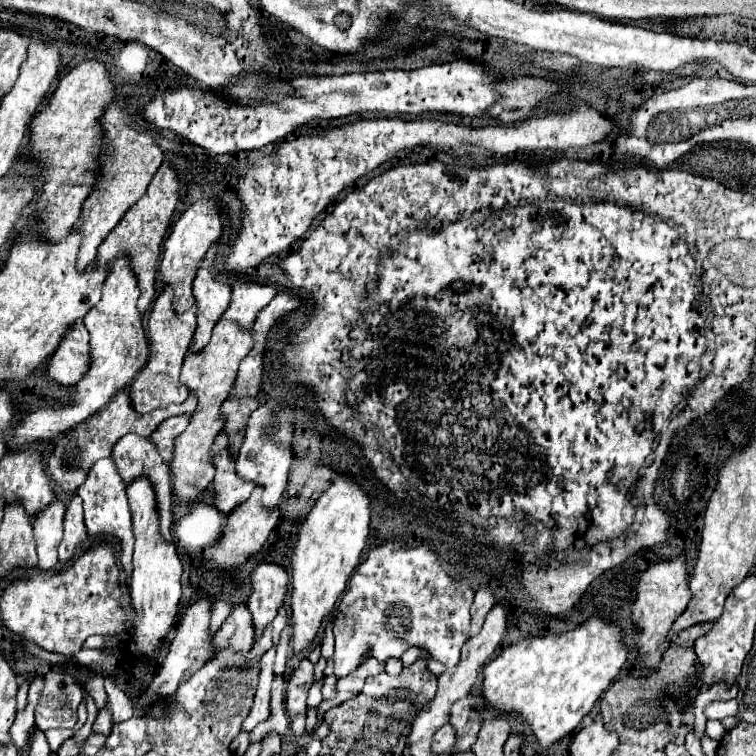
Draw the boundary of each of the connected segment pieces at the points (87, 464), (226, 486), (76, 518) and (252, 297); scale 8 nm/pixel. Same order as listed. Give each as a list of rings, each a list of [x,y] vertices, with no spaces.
[[[127,389],[119,391],[111,403],[107,403],[107,407],[103,407],[103,419],[97,419],[97,417],[91,417],[83,423],[79,423],[75,429],[67,431],[65,435],[61,435],[57,441],[55,441],[55,449],[49,457],[49,473],[51,477],[57,481],[57,485],[61,485],[61,489],[65,493],[73,493],[87,477],[87,471],[93,467],[93,463],[97,459],[103,459],[103,457],[109,457],[111,455],[111,449],[113,445],[125,435],[125,433],[139,433],[139,435],[151,435],[155,431],[155,427],[159,427],[159,423],[163,423],[165,419],[173,417],[173,415],[181,415],[181,413],[193,413],[197,407],[197,399],[195,395],[189,395],[181,405],[171,405],[171,407],[165,407],[165,409],[155,409],[147,415],[139,415],[135,409],[133,409],[133,401],[131,401],[131,395]]]
[[[219,433],[215,443],[213,443],[213,455],[215,455],[215,479],[213,479],[213,489],[215,489],[215,507],[223,513],[231,513],[239,503],[249,499],[251,491],[255,489],[255,483],[247,483],[247,479],[239,479],[235,475],[235,459],[229,453],[227,447],[227,435]]]
[[[73,495],[65,511],[65,535],[59,545],[59,561],[69,561],[75,555],[77,545],[83,543],[85,537],[87,529],[83,523],[83,501],[79,499],[79,495]]]
[[[251,279],[235,281],[231,305],[223,313],[223,317],[237,321],[241,327],[251,327],[255,315],[275,297],[275,293],[277,289],[271,285],[261,285]]]

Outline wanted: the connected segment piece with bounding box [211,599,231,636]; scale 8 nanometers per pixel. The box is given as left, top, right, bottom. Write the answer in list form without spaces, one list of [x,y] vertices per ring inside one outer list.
[[[219,599],[213,607],[213,617],[211,617],[211,632],[213,636],[217,633],[219,625],[225,621],[225,617],[231,613],[231,603],[227,599]]]

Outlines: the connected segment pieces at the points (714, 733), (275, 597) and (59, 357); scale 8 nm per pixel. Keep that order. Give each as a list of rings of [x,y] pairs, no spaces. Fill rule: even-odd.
[[[719,720],[707,721],[705,732],[710,738],[718,742],[721,742],[723,737],[727,733]]]
[[[259,563],[249,573],[249,581],[251,581],[251,595],[247,599],[247,605],[253,613],[255,637],[259,637],[261,631],[275,617],[281,603],[285,601],[289,575],[281,565]]]
[[[79,321],[69,333],[61,339],[57,351],[53,353],[47,373],[59,385],[75,385],[87,373],[91,365],[91,347],[89,347],[89,331]]]

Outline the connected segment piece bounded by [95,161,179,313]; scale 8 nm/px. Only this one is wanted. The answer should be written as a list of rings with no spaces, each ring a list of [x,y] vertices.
[[[163,161],[163,165],[159,167],[159,171],[155,173],[155,177],[151,179],[147,193],[123,215],[123,219],[119,221],[119,225],[107,235],[107,239],[99,245],[99,255],[95,259],[95,263],[107,263],[111,259],[115,259],[121,253],[131,255],[131,263],[133,263],[133,271],[139,279],[139,287],[141,287],[141,297],[139,297],[139,311],[145,313],[147,307],[151,305],[153,297],[155,297],[155,277],[157,277],[157,267],[159,267],[159,255],[161,255],[161,243],[163,237],[167,233],[167,227],[171,223],[171,215],[175,211],[179,199],[179,177],[175,167],[169,161]]]

